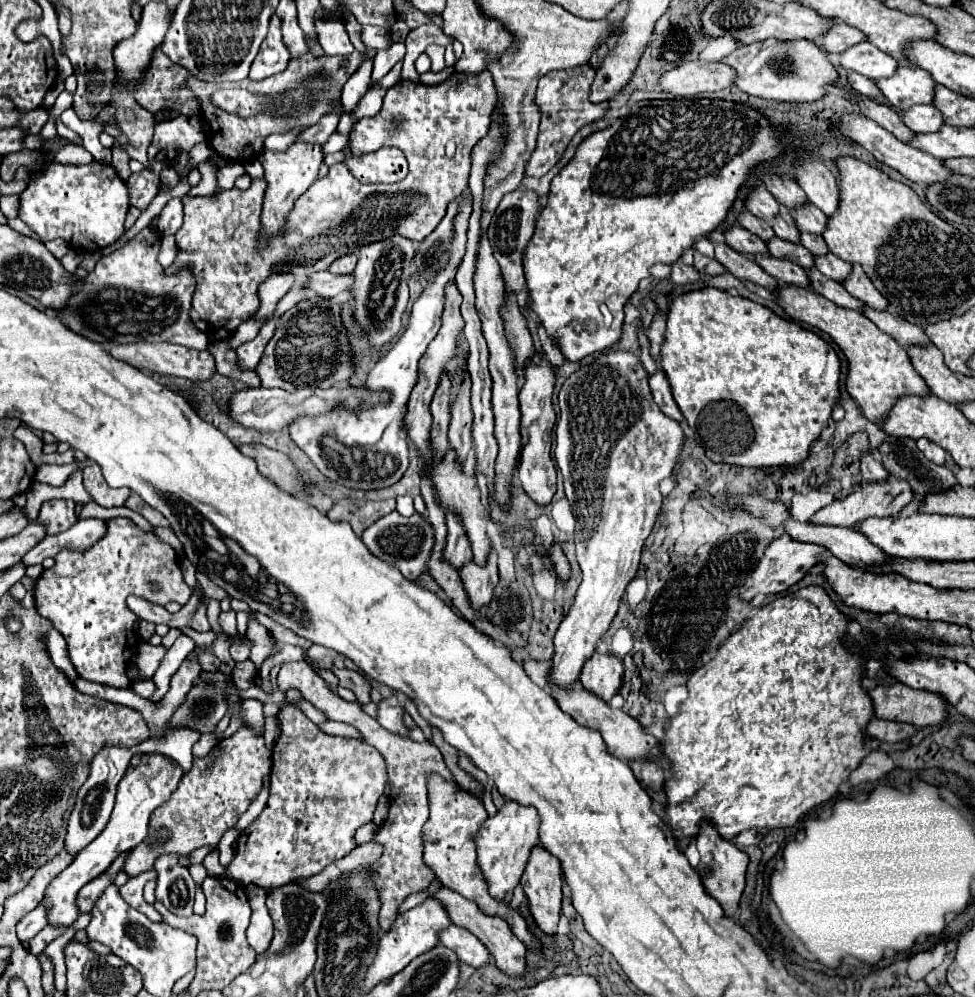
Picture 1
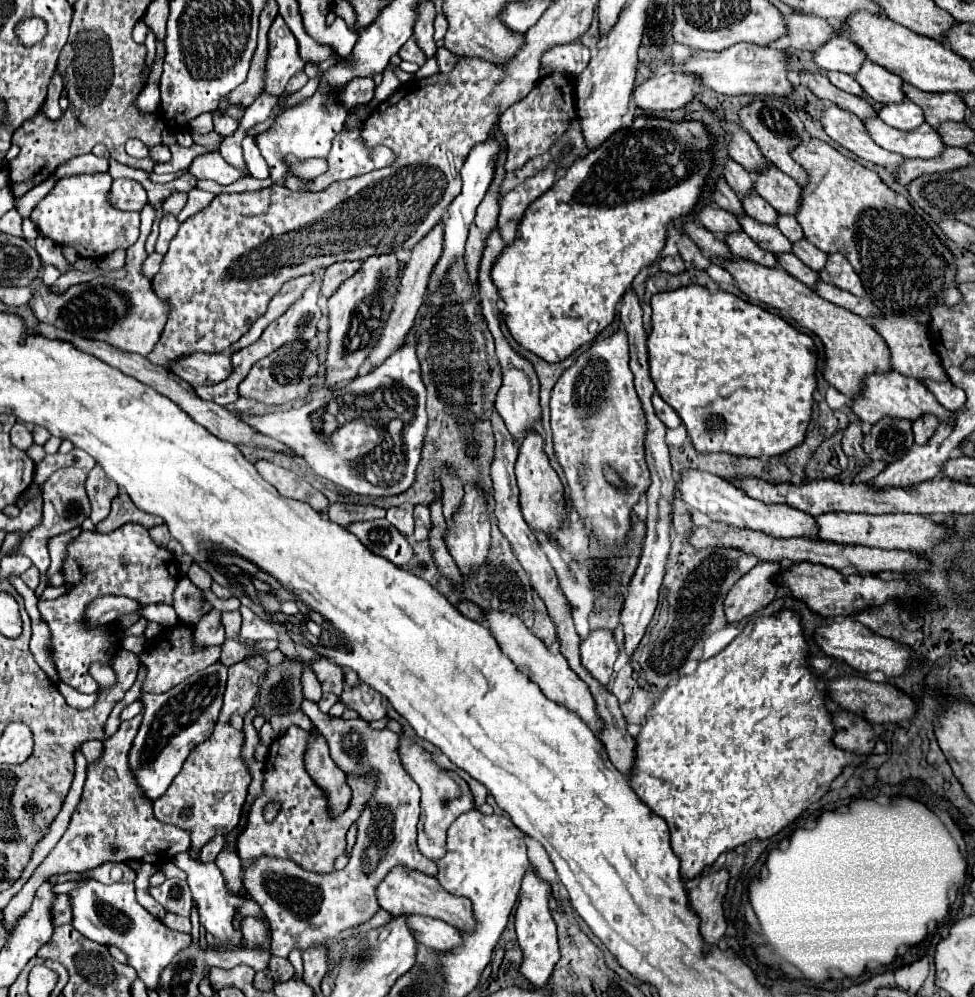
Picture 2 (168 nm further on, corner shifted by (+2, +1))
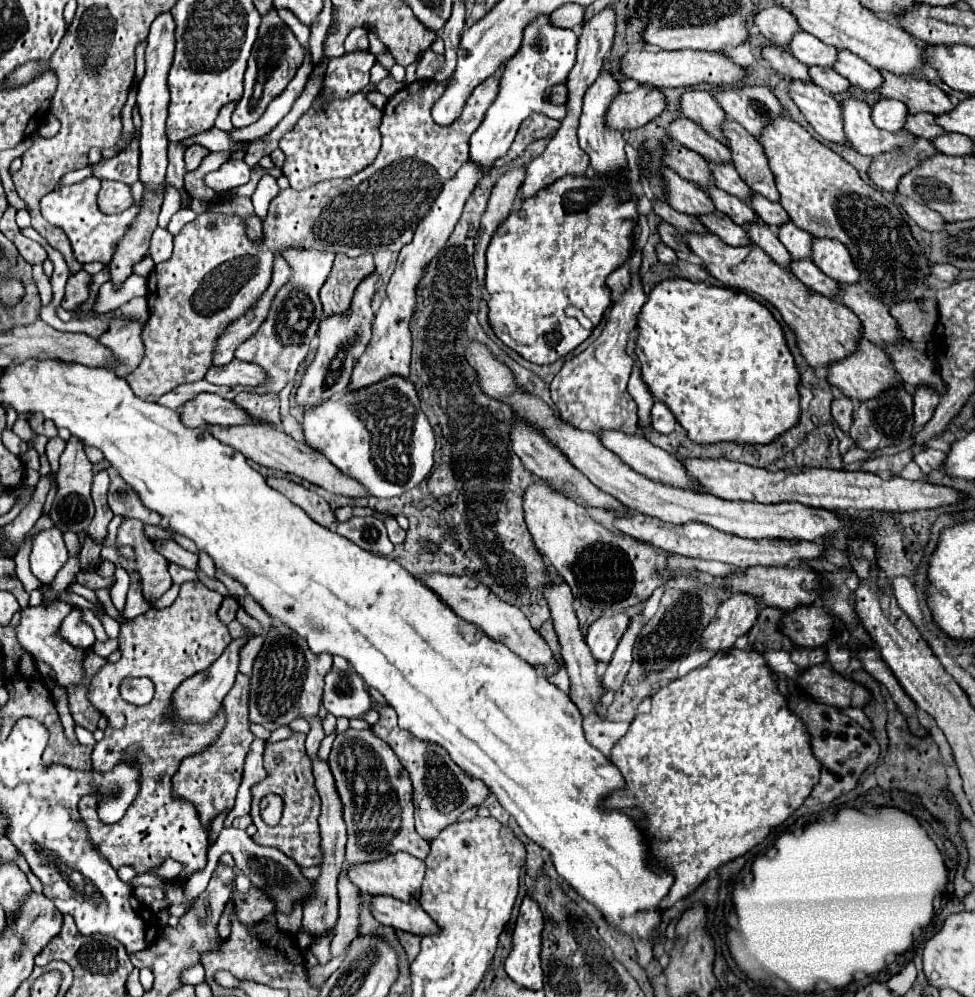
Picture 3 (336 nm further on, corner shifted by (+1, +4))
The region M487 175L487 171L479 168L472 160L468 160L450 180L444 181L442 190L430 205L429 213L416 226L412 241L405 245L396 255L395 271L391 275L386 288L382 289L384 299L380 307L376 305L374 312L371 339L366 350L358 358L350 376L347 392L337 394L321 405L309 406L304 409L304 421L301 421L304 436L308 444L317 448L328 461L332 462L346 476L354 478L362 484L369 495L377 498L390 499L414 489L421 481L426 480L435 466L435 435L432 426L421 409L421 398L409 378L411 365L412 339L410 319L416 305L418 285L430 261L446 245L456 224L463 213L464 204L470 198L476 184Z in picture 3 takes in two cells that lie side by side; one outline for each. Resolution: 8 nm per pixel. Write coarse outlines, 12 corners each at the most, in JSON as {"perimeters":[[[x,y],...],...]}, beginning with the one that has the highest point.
{"perimeters":[[[486,175],[444,181],[396,255],[347,392],[409,378],[418,285]],[[410,380],[304,409],[308,444],[369,495],[414,489],[435,435]]]}

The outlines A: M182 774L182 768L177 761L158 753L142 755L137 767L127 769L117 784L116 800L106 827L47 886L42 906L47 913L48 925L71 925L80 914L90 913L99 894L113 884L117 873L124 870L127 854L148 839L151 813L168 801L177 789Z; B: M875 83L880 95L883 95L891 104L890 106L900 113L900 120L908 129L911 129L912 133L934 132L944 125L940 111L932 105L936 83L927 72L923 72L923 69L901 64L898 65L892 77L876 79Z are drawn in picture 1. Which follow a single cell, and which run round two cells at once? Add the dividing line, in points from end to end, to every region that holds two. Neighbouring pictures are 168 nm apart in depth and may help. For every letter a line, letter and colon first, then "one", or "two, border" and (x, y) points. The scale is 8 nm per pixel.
A: two, border (126, 854), (122, 853), (104, 872), (78, 891), (75, 907), (79, 914)
B: two, border (931, 104), (912, 104), (900, 113)

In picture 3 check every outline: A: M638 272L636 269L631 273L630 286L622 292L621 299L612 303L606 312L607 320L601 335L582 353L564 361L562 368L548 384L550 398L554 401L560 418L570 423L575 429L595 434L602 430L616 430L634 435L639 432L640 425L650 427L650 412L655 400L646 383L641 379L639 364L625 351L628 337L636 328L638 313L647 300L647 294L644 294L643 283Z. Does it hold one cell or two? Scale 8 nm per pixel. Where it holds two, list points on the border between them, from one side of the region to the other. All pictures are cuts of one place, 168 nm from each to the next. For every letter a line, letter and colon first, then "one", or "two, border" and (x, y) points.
A: two, border (636, 363), (630, 372), (626, 389), (636, 404), (636, 413), (640, 424)

